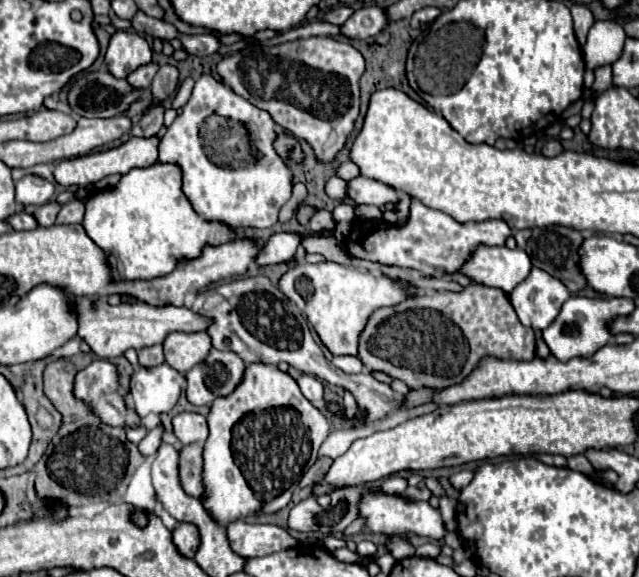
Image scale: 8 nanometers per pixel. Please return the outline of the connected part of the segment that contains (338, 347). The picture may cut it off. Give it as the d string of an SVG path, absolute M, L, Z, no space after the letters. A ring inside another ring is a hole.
M301 262L295 268L289 268L287 274L279 280L281 290L297 304L297 308L307 316L315 332L319 334L321 342L329 348L333 356L357 356L359 350L359 338L361 332L369 320L369 316L383 306L395 306L409 298L405 284L399 280L387 278L387 276L373 276L371 272L361 272L357 268L341 266L335 262L319 262L319 264L309 264ZM307 276L313 284L313 296L311 300L302 298L295 290L295 282Z

